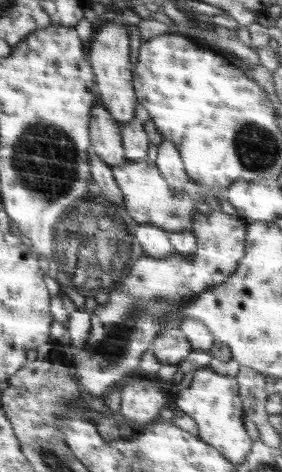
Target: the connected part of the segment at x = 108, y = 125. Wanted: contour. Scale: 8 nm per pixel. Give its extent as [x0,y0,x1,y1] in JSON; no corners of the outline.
[91,96,128,168]

